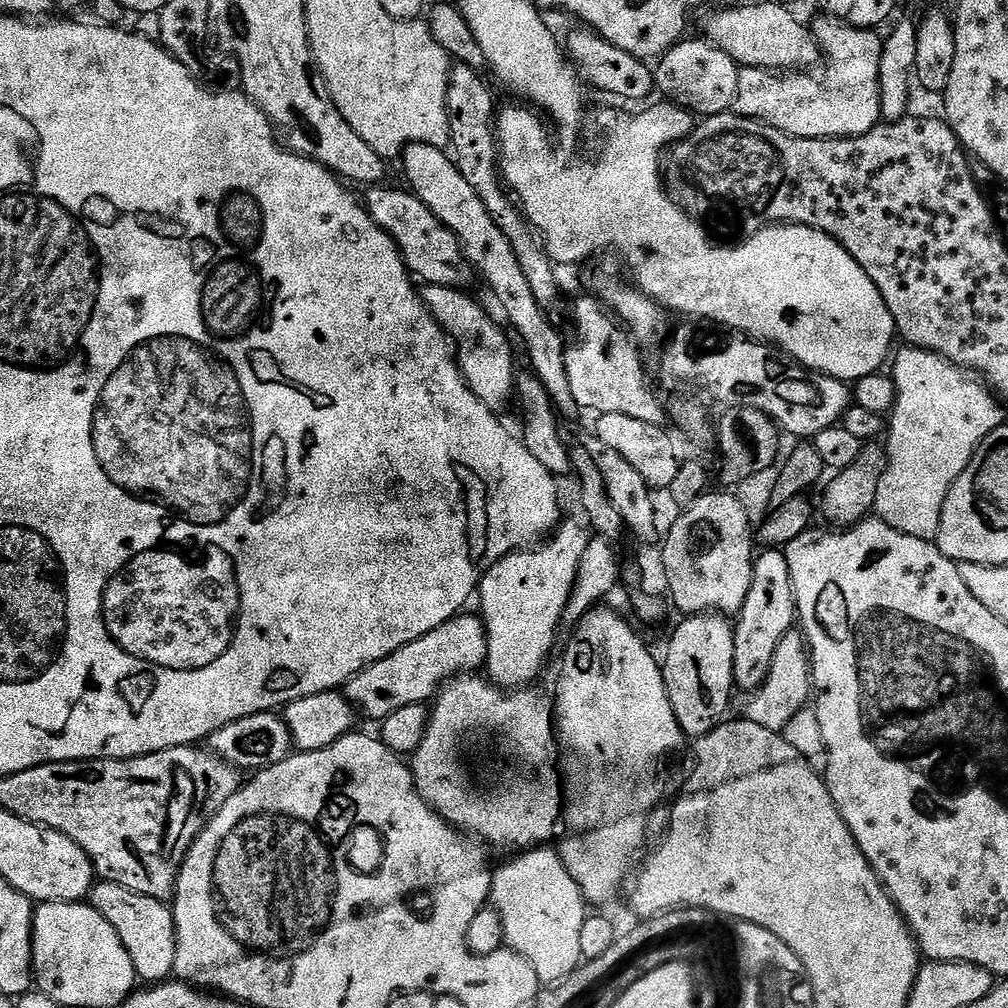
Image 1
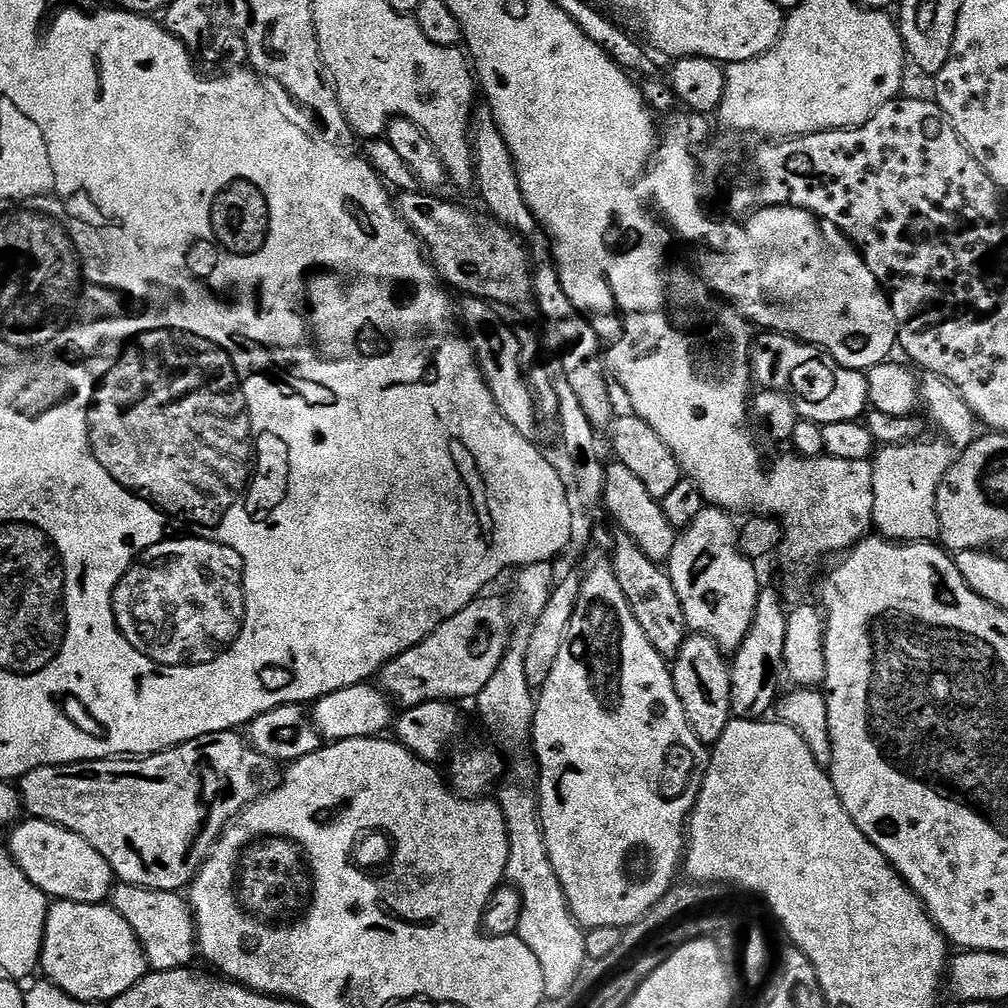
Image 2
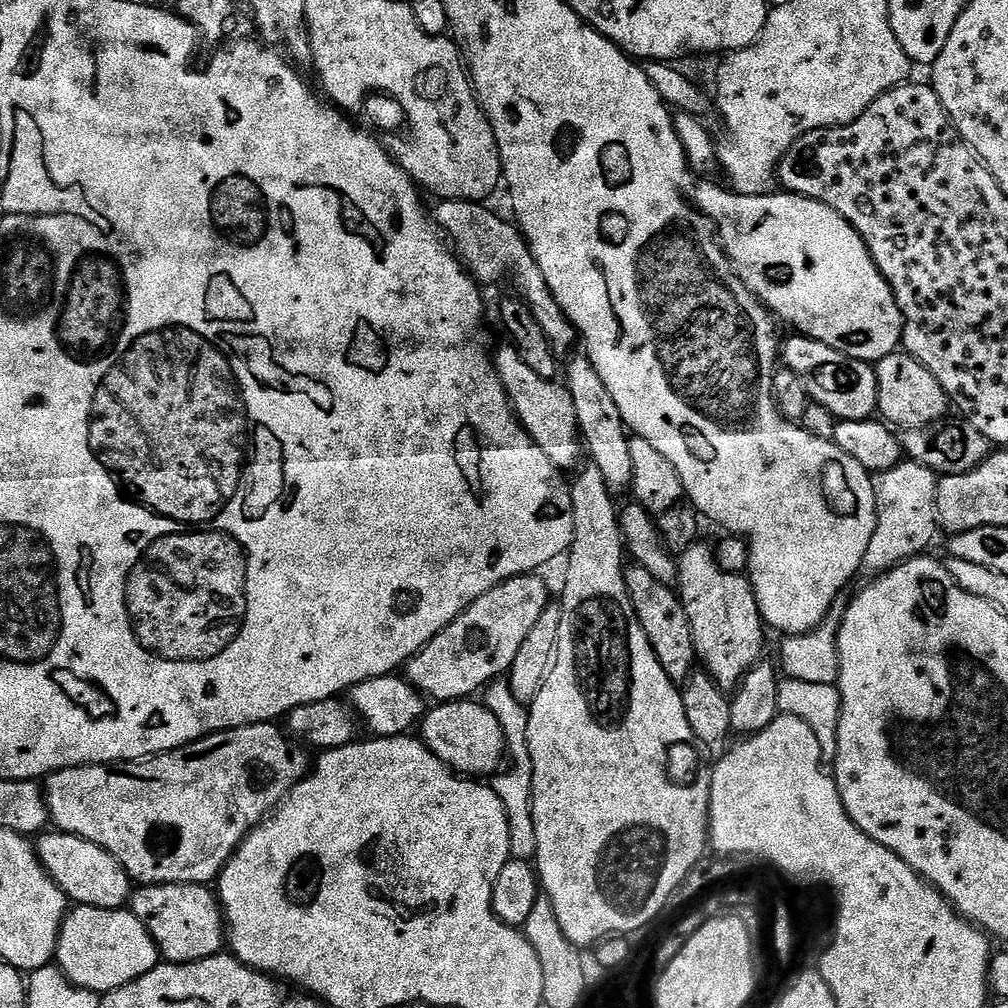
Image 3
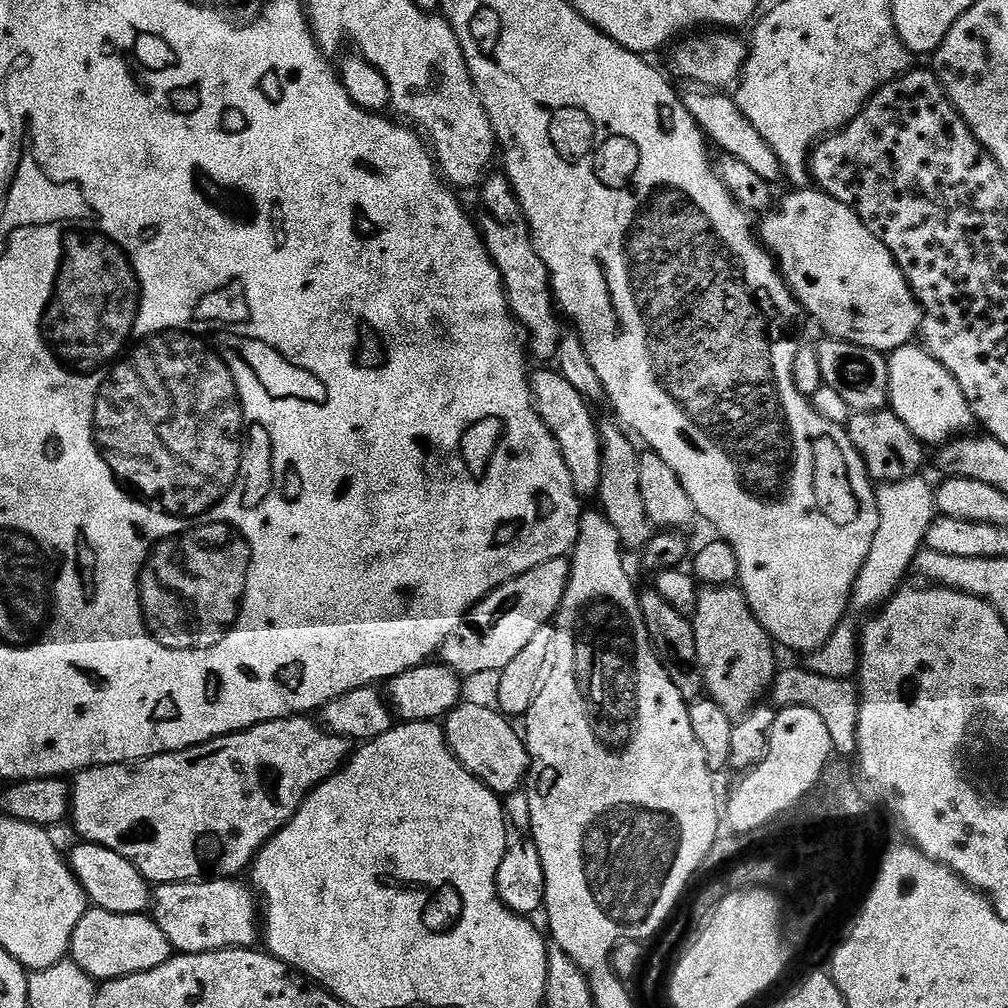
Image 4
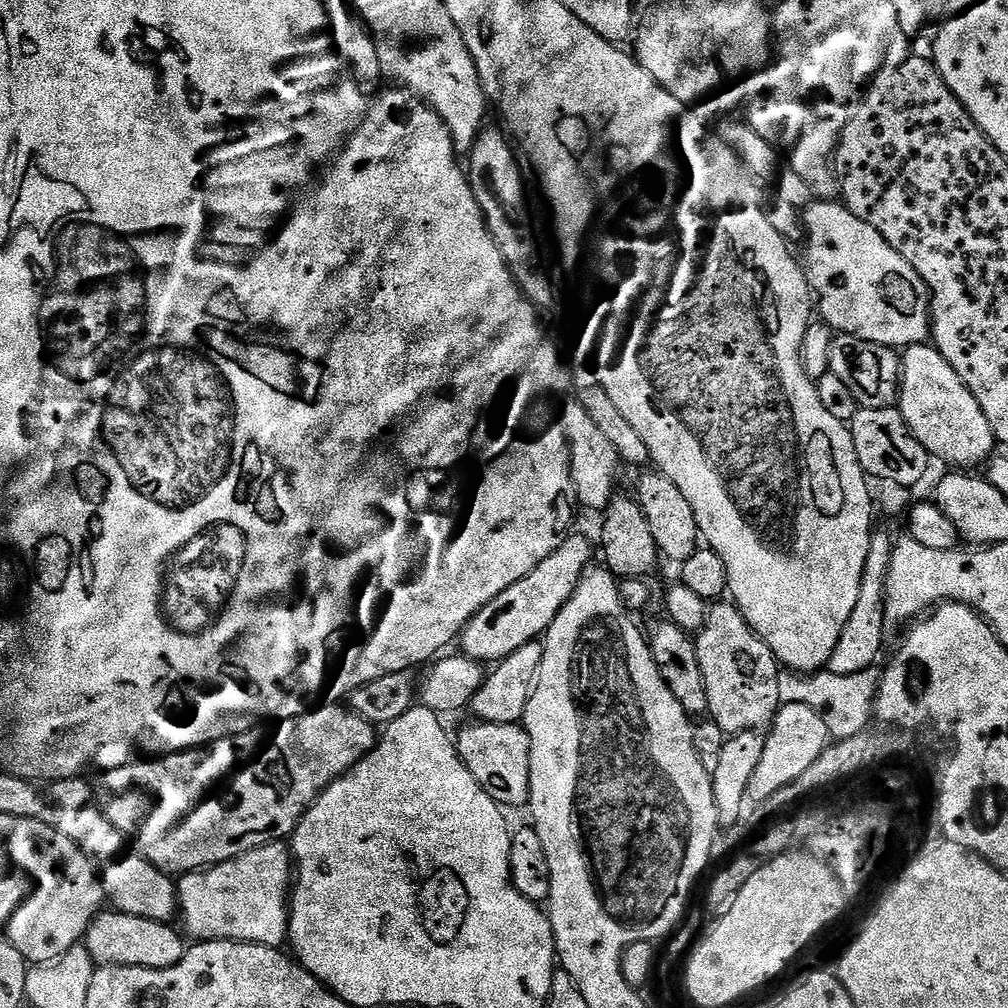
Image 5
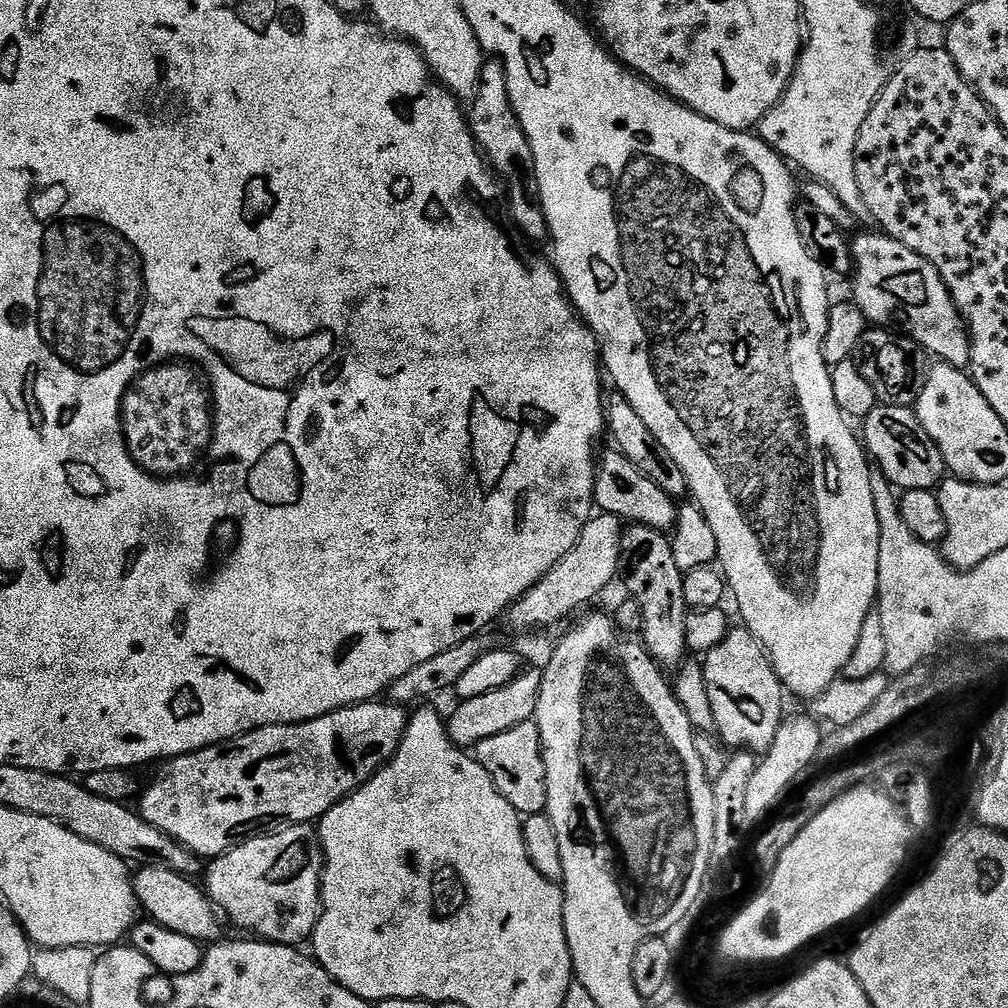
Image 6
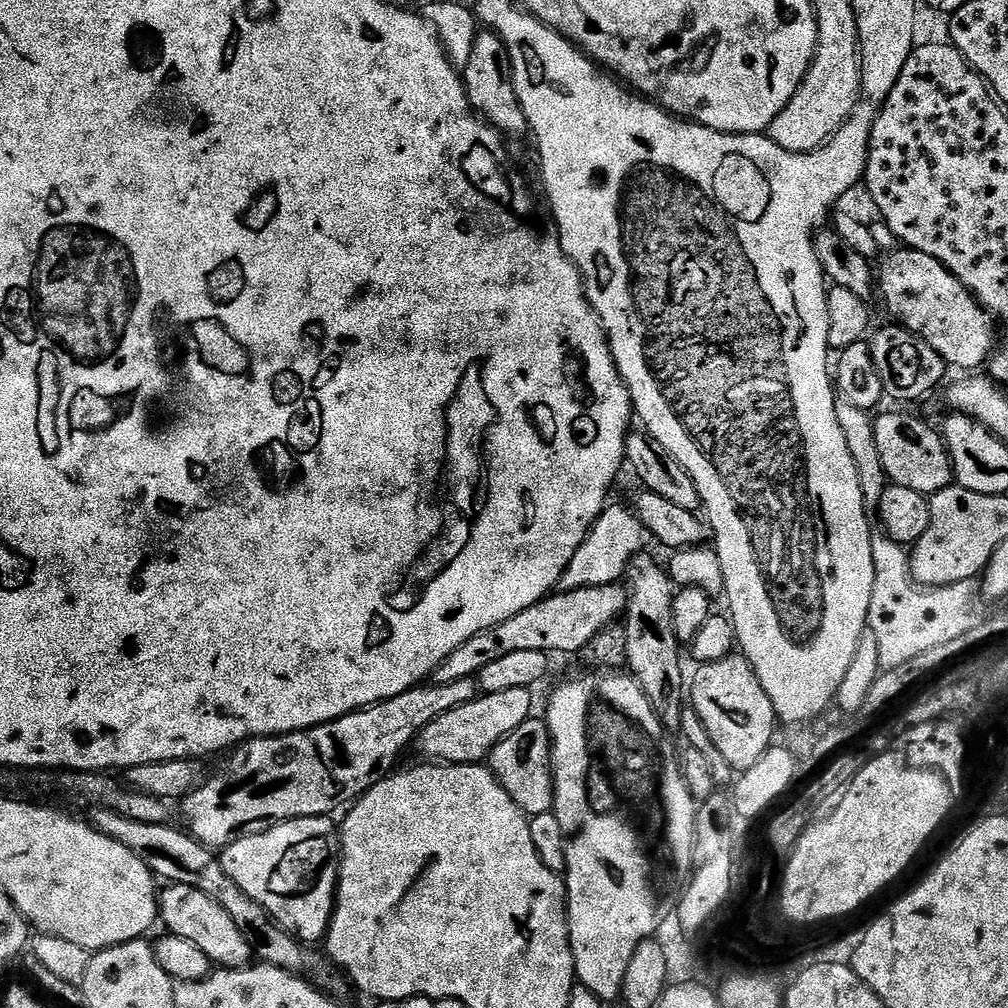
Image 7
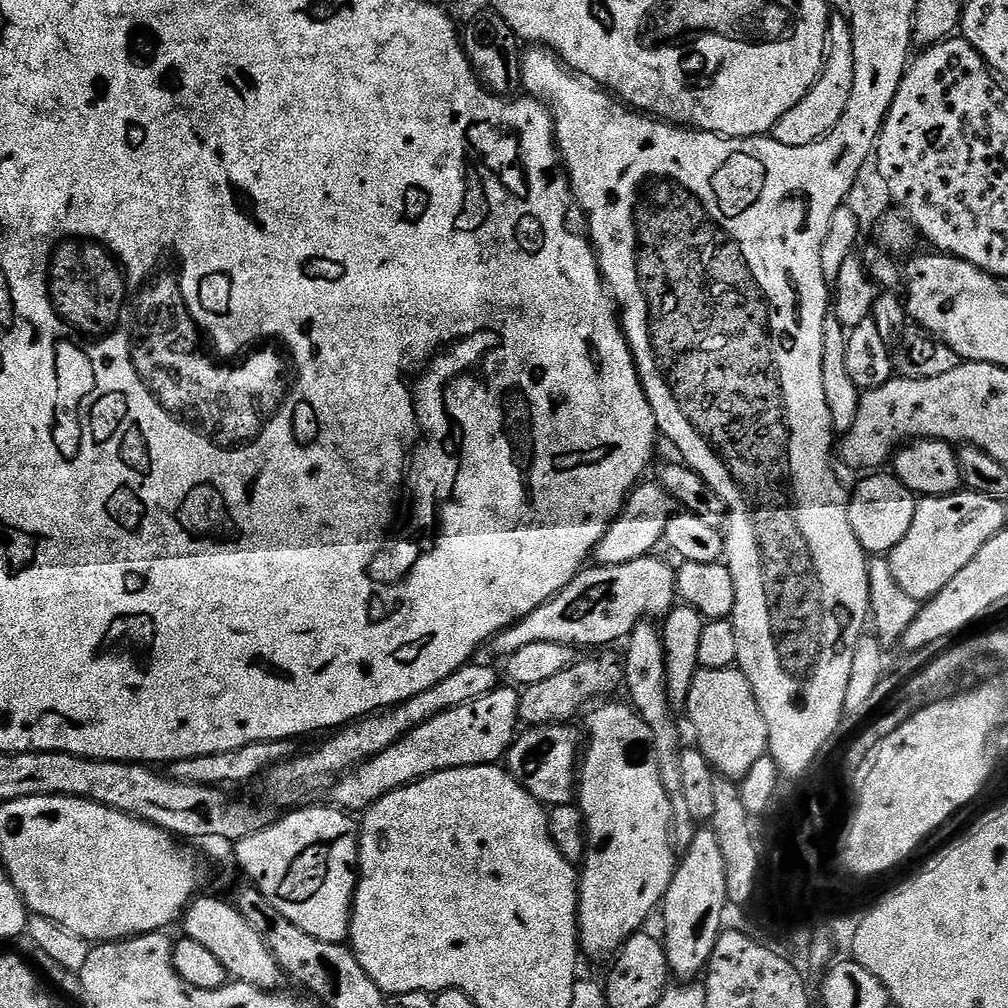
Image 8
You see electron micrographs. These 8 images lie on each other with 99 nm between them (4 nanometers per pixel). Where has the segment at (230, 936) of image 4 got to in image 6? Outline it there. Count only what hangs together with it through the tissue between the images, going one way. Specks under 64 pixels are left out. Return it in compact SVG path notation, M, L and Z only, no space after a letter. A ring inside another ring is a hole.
M311 823L307 824L294 824L291 826L284 826L281 832L276 832L273 836L256 836L253 840L248 840L245 844L237 843L235 846L228 849L223 856L217 856L211 861L212 864L203 873L204 884L202 880L202 888L206 893L208 899L221 913L223 911L228 915L228 920L232 924L237 924L240 928L245 928L245 933L255 934L259 939L269 943L269 944L286 944L289 946L299 945L301 942L299 940L307 941L313 930L316 928L316 922L320 917L322 911L322 905L320 903L320 878L324 871L324 849L320 846L320 838L317 829L313 827Z

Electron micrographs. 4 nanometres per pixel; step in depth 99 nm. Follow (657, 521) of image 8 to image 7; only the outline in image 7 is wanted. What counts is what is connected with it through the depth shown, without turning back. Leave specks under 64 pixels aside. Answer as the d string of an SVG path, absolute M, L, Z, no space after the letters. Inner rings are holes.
M615 502L609 503L588 531L582 546L578 546L570 566L564 571L563 583L569 589L617 583L627 573L630 561L645 551L644 540L646 541L644 524L636 517L635 511Z

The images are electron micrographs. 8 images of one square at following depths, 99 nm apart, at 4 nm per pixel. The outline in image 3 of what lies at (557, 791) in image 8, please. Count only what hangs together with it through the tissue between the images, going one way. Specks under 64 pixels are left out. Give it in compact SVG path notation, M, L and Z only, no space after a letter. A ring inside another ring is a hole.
M469 698L446 700L432 707L418 725L418 736L443 764L468 778L491 778L501 771L506 760L502 726L483 703Z

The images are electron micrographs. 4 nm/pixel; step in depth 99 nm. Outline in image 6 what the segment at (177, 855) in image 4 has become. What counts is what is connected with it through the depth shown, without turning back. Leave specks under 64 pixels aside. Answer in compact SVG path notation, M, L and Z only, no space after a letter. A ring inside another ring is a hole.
M365 702L363 704L349 704L346 708L339 708L338 710L334 710L330 714L326 714L325 716L319 716L318 718L314 718L313 720L304 720L300 724L271 724L270 726L266 726L265 728L255 728L252 732L247 732L246 734L242 734L241 736L236 736L232 740L225 740L222 744L211 744L209 748L202 748L198 752L187 752L185 756L174 756L171 757L163 765L164 768L164 776L160 776L157 778L156 781L153 782L152 785L149 786L148 789L141 791L138 796L138 801L140 800L140 805L138 805L138 811L140 817L145 820L148 824L153 824L158 831L164 832L168 835L171 839L176 840L177 843L181 844L182 847L188 849L193 853L193 855L199 858L215 858L217 856L223 856L225 852L228 851L229 848L233 847L234 839L232 840L232 835L235 834L239 828L244 828L247 824L256 824L259 820L284 820L280 822L287 822L289 825L294 824L307 824L309 822L316 822L319 821L320 817L324 816L328 813L328 811L336 805L336 803L345 796L349 796L351 792L355 792L356 789L361 788L367 780L371 778L373 774L380 771L381 768L384 767L385 764L388 763L389 760L395 756L396 751L400 749L400 743L402 742L402 738L404 737L404 731L408 728L408 717L409 713L405 711L403 707L399 704L394 704L391 702L383 702L384 704L380 704L381 702Z

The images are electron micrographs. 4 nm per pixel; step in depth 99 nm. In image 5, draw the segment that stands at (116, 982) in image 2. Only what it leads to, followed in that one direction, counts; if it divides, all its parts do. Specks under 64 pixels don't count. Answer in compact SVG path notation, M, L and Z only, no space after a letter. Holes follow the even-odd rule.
M108 910L92 921L86 933L86 947L100 966L174 968L185 954L186 943L184 944L185 937L179 931L176 933L172 926L163 920L147 920Z

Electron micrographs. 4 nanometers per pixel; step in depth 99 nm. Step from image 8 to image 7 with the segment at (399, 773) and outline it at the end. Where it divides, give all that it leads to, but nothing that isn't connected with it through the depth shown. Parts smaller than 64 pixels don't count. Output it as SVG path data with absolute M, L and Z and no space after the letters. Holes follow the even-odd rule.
M527 688L498 690L477 695L475 700L466 702L446 714L436 716L421 730L418 745L432 762L446 764L478 764L487 761L494 746L510 735L522 722L533 715L532 695Z

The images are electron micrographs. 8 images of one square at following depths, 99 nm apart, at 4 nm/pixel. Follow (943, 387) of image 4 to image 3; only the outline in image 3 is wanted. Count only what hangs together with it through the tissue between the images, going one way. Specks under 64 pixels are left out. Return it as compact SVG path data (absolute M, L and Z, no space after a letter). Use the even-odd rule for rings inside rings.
M903 350L892 352L886 358L875 361L874 367L880 387L878 412L889 425L900 430L921 428L943 421L947 417L944 415L947 414L948 408L950 409L950 401L942 390L938 378L934 378L934 374L926 370L926 366L919 364L907 352Z

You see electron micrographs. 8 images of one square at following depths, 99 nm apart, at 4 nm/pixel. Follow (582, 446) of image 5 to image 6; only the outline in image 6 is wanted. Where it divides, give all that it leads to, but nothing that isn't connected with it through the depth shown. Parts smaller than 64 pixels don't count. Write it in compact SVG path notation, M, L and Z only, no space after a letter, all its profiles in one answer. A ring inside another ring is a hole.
M611 450L599 457L596 470L594 504L601 513L616 516L622 522L641 524L655 532L667 533L675 529L678 504L654 482L639 472L619 450Z

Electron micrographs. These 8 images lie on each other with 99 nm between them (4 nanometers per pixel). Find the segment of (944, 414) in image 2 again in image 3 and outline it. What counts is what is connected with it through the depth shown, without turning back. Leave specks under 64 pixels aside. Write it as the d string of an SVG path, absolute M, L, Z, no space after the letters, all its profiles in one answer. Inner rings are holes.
M901 462L890 470L875 473L872 485L876 499L876 529L874 538L866 550L863 571L871 574L889 572L904 563L929 551L932 539L938 533L936 519L937 475L926 466Z

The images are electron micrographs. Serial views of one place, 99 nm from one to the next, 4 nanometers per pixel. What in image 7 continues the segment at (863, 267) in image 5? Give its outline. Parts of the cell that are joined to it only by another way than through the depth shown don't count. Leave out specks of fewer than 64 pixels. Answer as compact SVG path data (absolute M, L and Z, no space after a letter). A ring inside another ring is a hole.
M899 250L893 256L883 257L884 265L878 268L878 296L884 299L888 312L893 316L899 327L907 328L916 336L922 337L944 359L945 365L964 370L976 370L991 357L994 345L997 343L997 329L994 327L993 317L989 316L979 304L976 297L962 286L959 278L949 268L942 266L930 254L922 254L911 250Z

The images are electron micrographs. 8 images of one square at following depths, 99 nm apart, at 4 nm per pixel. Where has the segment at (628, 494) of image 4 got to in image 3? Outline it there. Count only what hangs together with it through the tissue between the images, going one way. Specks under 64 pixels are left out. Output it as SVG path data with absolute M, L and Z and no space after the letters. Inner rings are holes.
M573 355L567 361L569 364L564 384L570 390L571 397L574 398L575 413L578 417L585 451L587 455L588 452L590 454L590 462L602 470L602 478L606 478L606 490L613 494L627 493L631 489L634 478L634 466L631 465L629 446L630 434L618 404L610 395L610 390L603 385L602 378L598 377L598 372L594 370L587 355L579 355Z

